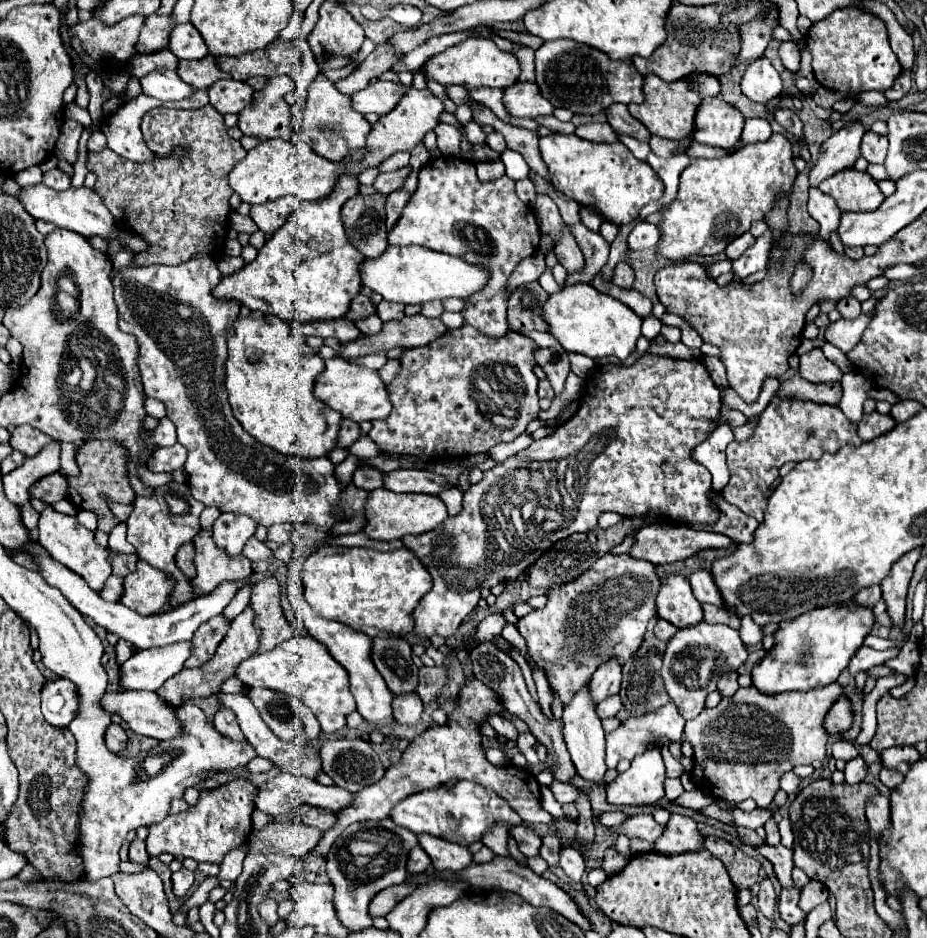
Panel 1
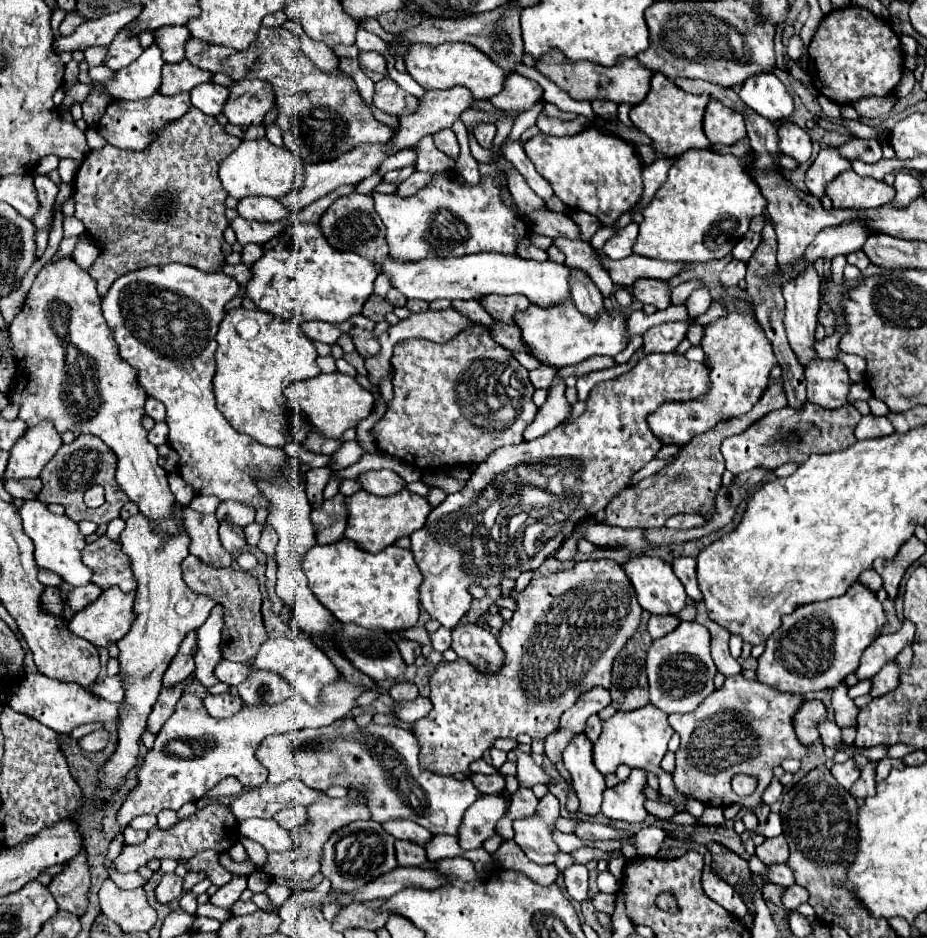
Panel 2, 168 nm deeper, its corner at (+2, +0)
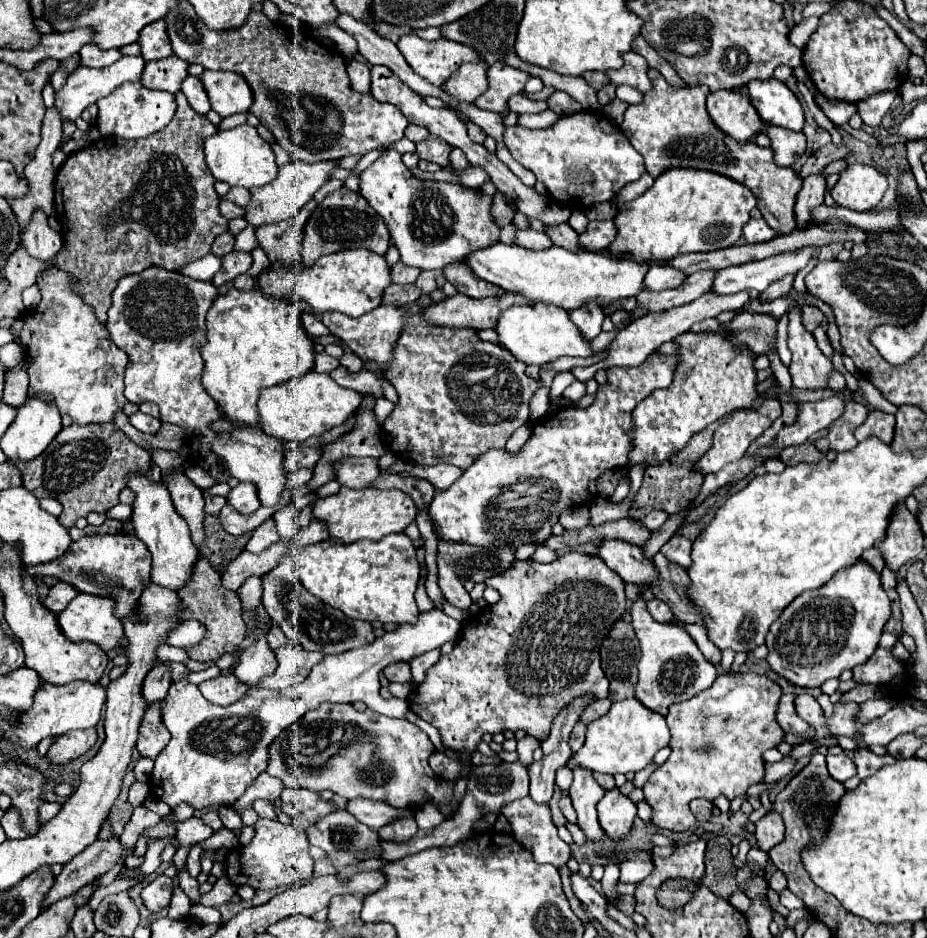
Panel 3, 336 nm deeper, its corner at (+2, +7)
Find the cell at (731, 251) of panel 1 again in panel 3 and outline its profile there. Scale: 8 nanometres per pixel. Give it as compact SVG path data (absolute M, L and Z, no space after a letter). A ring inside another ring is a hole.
M750 220L744 226L744 240L748 244L756 244L756 242L764 242L764 240L772 240L772 236L776 236L776 232L772 232L772 228L766 224L766 220Z

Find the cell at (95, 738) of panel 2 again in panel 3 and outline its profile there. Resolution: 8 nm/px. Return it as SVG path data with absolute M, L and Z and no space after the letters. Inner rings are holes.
M96 728L66 732L64 736L58 736L56 742L48 748L48 758L54 764L66 764L68 760L74 760L88 752L94 746L96 738L98 738Z

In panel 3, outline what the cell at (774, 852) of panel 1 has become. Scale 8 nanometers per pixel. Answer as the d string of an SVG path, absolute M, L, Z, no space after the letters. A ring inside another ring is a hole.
M770 812L764 818L760 818L756 822L756 832L754 832L756 840L758 840L758 848L760 850L772 850L776 844L780 844L784 840L784 822L780 818L778 812Z

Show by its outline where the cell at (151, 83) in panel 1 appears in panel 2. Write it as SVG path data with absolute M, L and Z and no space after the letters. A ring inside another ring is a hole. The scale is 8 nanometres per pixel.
M152 43L152 47L148 47L134 63L116 71L112 79L98 83L100 91L112 99L152 97L160 89L162 65L162 51L156 43Z

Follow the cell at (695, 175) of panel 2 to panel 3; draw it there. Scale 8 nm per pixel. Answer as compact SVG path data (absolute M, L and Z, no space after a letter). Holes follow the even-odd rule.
M668 168L654 180L652 188L648 188L640 198L624 204L622 210L618 210L616 216L618 236L616 244L608 246L608 250L616 254L628 252L632 258L642 262L642 260L670 260L672 256L684 252L712 252L728 248L736 244L738 238L742 236L742 226L750 220L750 210L756 204L758 198L752 194L752 190L728 176L694 168Z

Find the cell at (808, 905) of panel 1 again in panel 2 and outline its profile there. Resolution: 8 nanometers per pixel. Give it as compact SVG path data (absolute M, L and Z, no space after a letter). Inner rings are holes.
M790 885L790 887L786 887L784 891L782 891L782 905L784 907L798 907L798 905L802 905L802 903L806 903L808 901L808 891L806 889L802 889L800 885Z

